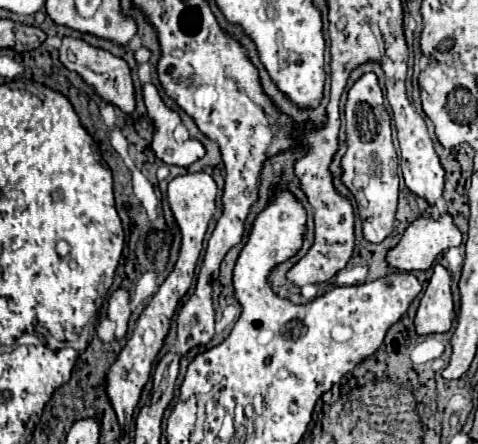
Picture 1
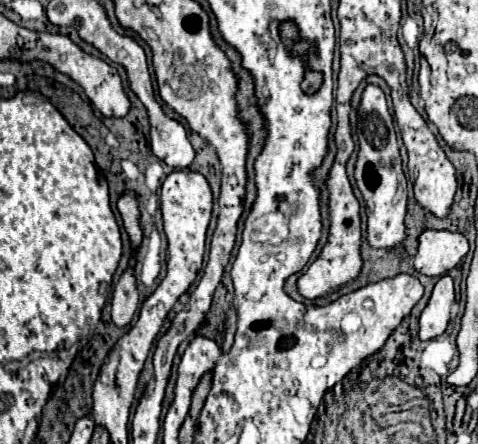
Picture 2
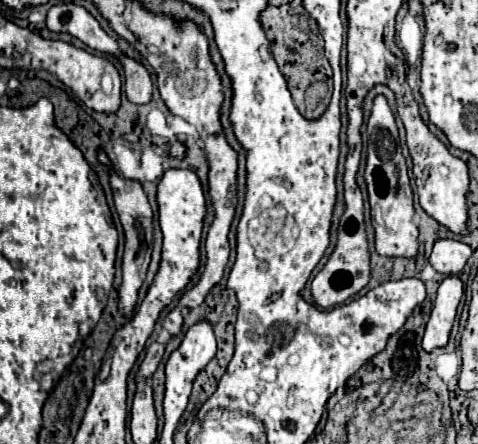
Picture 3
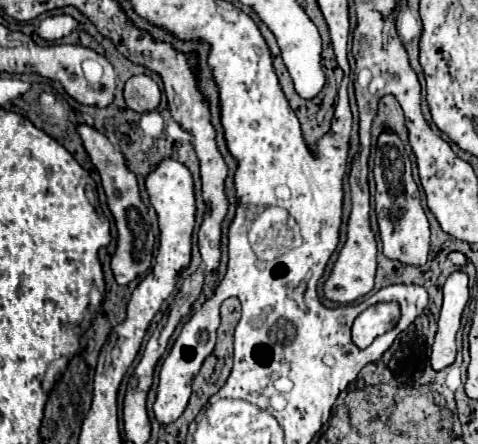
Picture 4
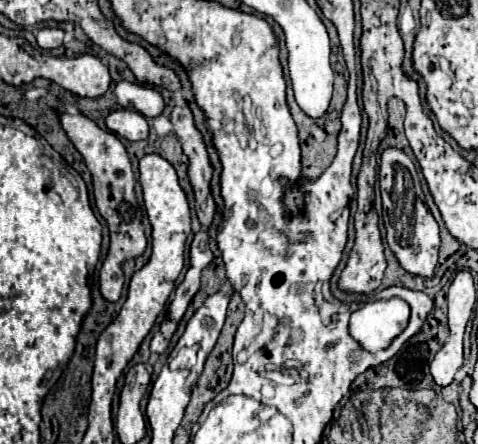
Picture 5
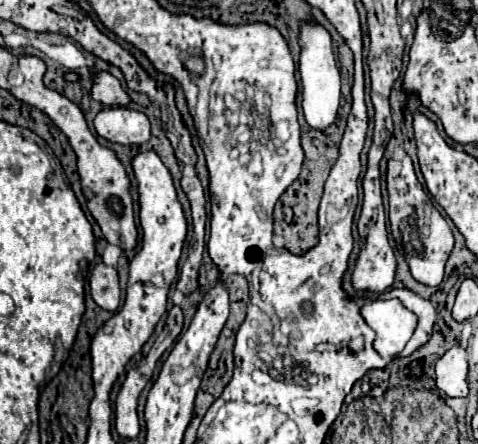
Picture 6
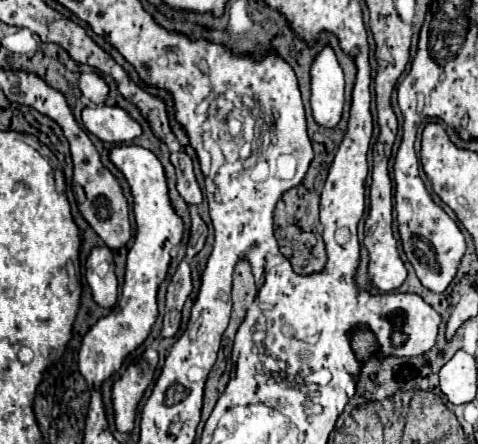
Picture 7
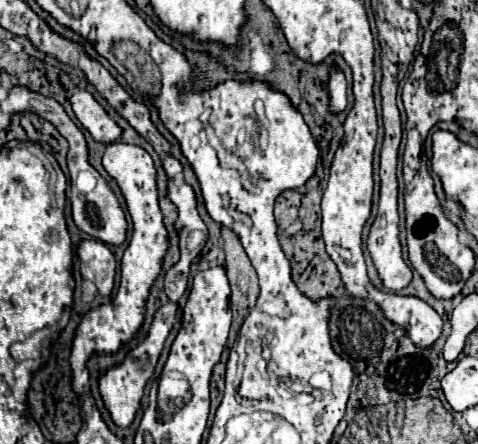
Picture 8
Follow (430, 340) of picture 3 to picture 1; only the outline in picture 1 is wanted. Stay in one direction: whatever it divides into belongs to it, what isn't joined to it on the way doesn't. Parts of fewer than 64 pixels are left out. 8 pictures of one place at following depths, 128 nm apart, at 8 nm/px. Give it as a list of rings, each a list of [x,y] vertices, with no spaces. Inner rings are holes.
[[[436,264],[432,268],[428,288],[420,300],[418,316],[414,318],[416,332],[420,336],[448,332],[452,326],[452,316],[454,316],[454,302],[450,292],[450,274],[446,268]]]

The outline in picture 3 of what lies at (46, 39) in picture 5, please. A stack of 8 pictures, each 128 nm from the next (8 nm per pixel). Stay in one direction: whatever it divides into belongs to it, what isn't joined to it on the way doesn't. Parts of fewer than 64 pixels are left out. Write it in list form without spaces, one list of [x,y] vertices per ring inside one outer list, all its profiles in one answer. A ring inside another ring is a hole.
[[[72,2],[52,6],[46,16],[46,28],[56,34],[68,32],[94,50],[118,50],[116,40],[112,40],[82,6]]]

